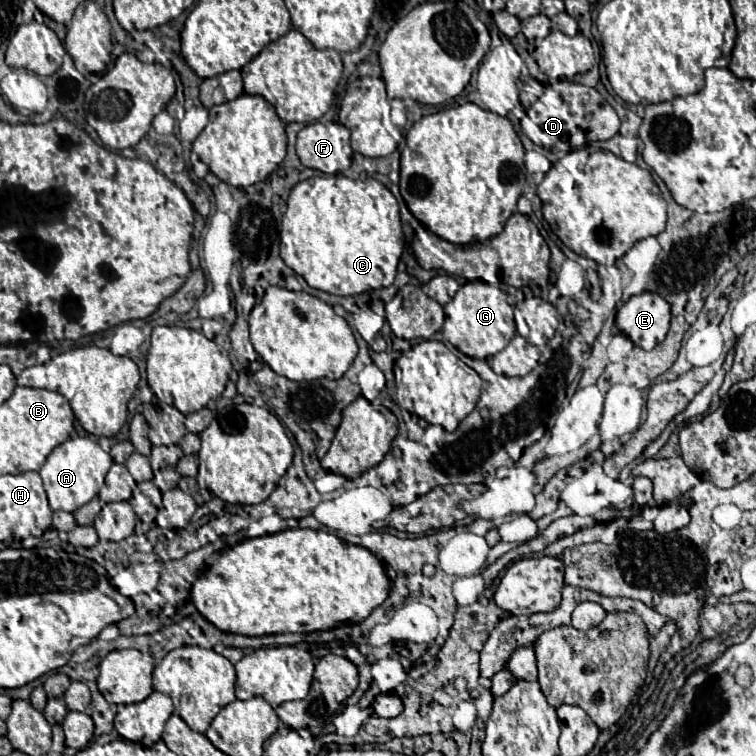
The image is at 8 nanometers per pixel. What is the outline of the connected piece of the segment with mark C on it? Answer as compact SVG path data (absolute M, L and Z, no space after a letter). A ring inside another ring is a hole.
M320 174L297 183L286 207L279 233L280 256L309 287L347 297L393 283L404 239L399 204L383 183Z

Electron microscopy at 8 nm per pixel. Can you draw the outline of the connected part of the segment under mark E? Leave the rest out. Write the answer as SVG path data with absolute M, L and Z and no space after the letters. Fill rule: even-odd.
M643 291L633 295L619 311L617 311L617 327L641 349L649 351L659 345L671 321L671 305L651 291Z

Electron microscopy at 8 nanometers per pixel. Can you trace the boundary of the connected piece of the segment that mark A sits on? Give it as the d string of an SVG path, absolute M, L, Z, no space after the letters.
M69 437L65 443L57 445L45 465L39 469L39 475L45 483L45 491L49 497L49 505L55 511L75 511L81 505L89 503L99 493L99 483L95 479L95 471L109 471L113 459L105 453L95 439L89 437Z

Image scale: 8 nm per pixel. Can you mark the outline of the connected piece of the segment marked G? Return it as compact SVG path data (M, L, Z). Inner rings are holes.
M483 281L465 283L451 303L445 305L445 315L443 337L467 357L487 359L505 349L515 335L513 307L507 302L507 295L498 286Z

